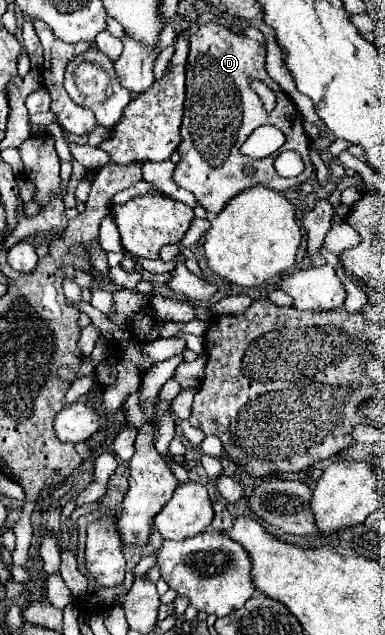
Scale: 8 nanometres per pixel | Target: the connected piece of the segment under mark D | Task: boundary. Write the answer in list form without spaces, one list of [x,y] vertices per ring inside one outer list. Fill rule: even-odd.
[[[208,23],[198,27],[190,37],[190,51],[188,51],[188,65],[186,65],[186,103],[184,103],[184,121],[182,121],[182,143],[178,145],[180,151],[180,163],[174,171],[174,181],[190,191],[198,203],[212,215],[218,215],[232,197],[240,195],[242,191],[266,185],[274,191],[286,191],[290,187],[298,187],[304,183],[312,171],[314,165],[308,155],[310,141],[302,129],[302,117],[286,97],[286,93],[274,83],[266,69],[266,47],[246,35],[238,35],[218,23]],[[252,79],[264,81],[276,95],[276,107],[266,113],[262,109],[260,97],[250,87]],[[258,125],[274,125],[284,135],[286,141],[280,151],[274,155],[254,161],[244,155],[240,155],[238,147],[248,139],[248,135]],[[292,149],[300,153],[304,161],[304,171],[298,177],[284,179],[274,169],[274,159],[286,151]]]

